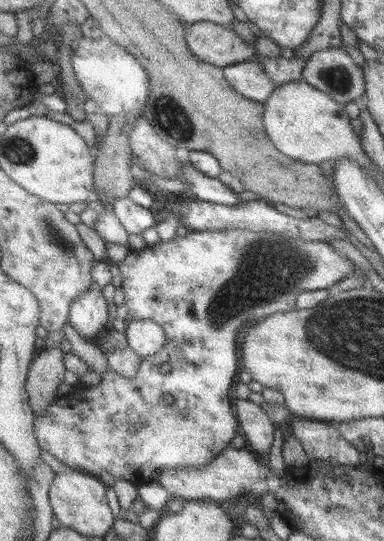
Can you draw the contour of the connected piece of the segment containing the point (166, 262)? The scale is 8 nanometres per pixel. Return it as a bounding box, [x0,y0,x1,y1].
[36,229,356,486]

